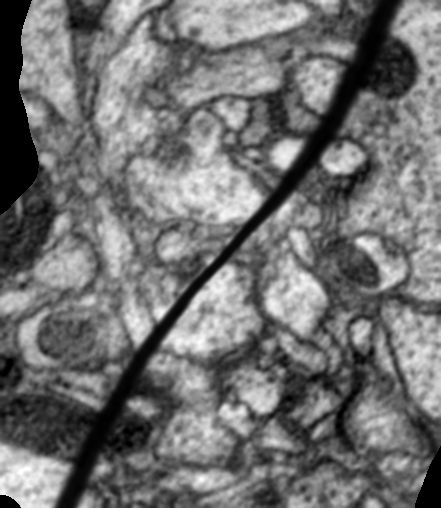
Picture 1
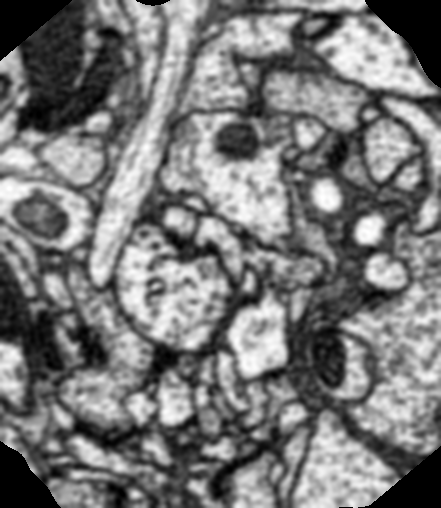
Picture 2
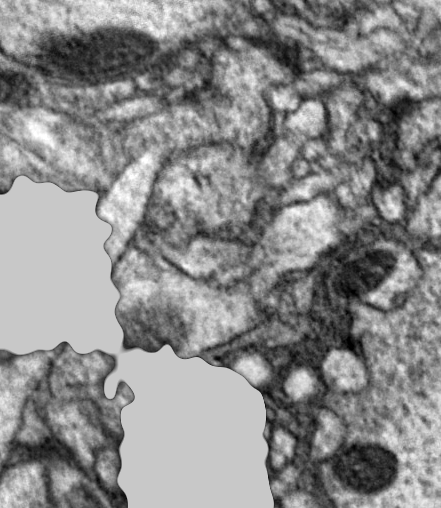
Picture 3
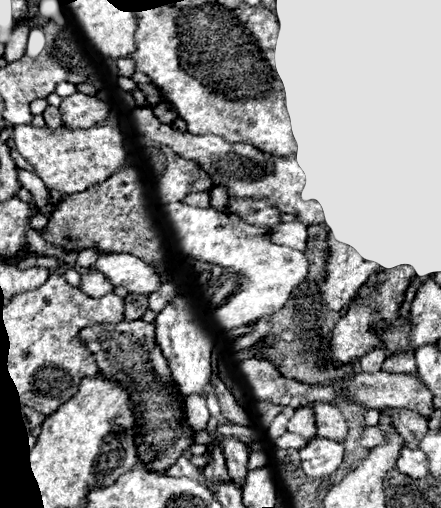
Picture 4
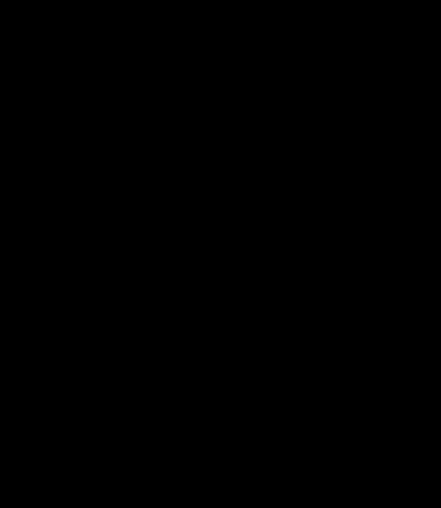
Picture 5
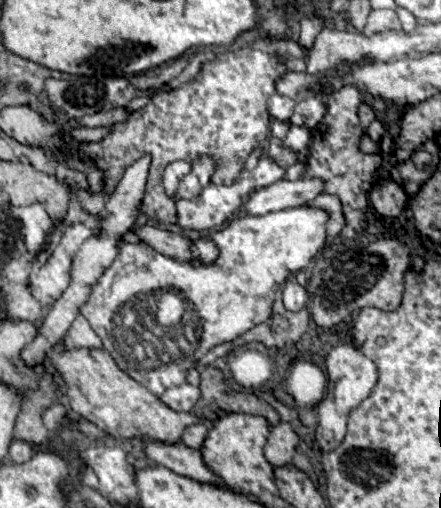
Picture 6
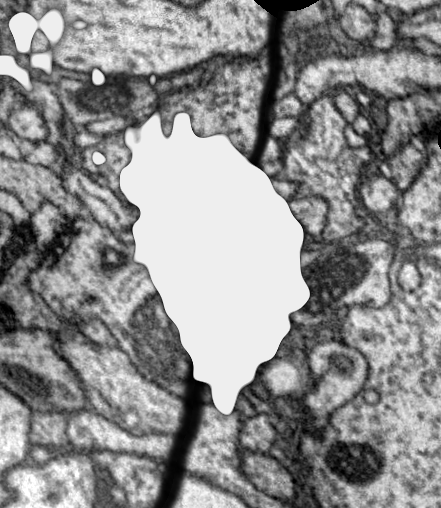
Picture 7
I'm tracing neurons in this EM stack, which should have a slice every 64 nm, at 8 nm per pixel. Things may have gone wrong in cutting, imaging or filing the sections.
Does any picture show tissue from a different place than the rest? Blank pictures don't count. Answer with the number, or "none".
4

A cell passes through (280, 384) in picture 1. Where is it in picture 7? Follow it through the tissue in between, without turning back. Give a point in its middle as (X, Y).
(290, 107)

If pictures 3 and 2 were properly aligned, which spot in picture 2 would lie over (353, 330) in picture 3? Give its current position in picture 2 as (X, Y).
(363, 307)

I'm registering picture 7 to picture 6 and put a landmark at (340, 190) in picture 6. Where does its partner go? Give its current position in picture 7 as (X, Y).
(328, 187)

